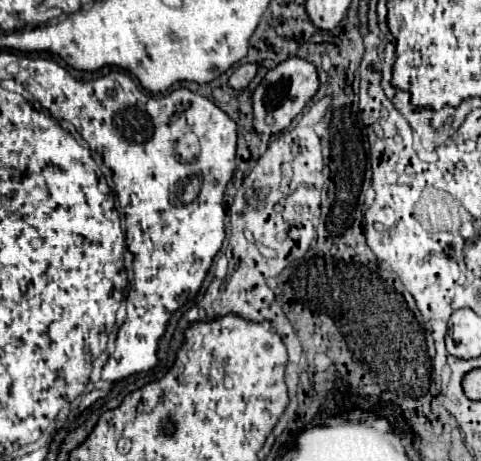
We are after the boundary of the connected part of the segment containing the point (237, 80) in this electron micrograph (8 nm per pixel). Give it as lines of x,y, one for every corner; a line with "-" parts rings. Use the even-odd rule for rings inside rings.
255,63
239,65
239,67
233,71
233,75
229,77
229,85
231,85
233,89
245,89
245,87
253,81
255,75
257,75
257,65
255,65

